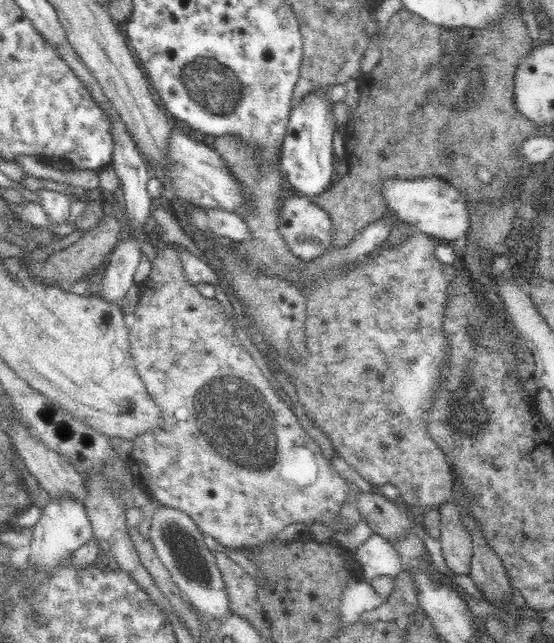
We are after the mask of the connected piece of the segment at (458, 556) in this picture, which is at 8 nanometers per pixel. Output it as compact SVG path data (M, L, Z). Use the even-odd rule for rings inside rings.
M444 502L438 506L440 514L439 543L441 553L448 568L456 574L469 574L473 555L473 542L470 533L462 524L456 503Z

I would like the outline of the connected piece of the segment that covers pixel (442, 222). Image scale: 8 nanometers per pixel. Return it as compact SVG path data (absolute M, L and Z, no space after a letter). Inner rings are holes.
M447 176L400 179L391 177L379 185L386 204L386 211L392 212L400 220L426 233L432 238L444 240L460 240L467 238L471 227L470 215L464 196L447 181Z

